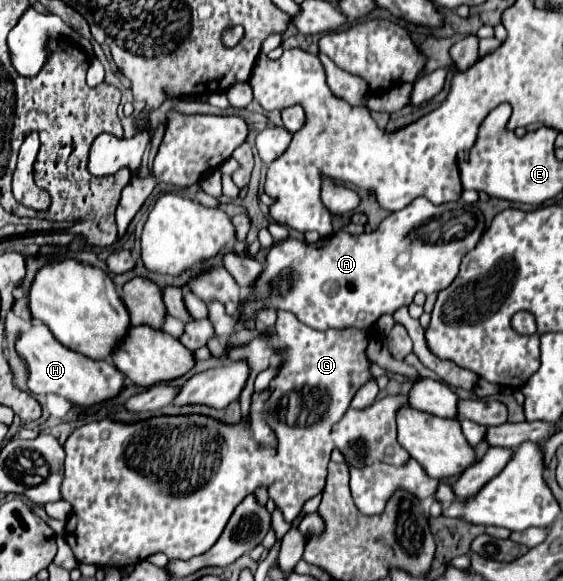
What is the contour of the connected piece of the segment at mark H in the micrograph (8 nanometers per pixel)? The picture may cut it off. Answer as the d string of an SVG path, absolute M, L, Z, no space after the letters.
M33 319L33 325L29 331L21 333L17 341L17 353L25 359L29 367L27 385L29 385L29 391L35 395L55 393L69 399L73 405L91 407L117 397L125 387L125 375L115 365L107 361L93 361L77 351L67 349L53 337L49 327L45 327L37 319Z

